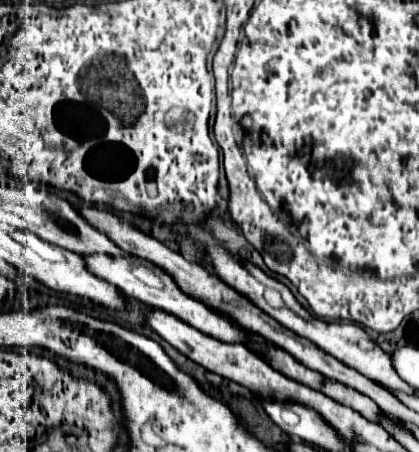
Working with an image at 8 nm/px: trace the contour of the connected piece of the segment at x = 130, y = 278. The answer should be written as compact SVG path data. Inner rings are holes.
M84 256L84 260L86 260L86 266L90 268L90 272L94 272L96 276L102 276L104 280L110 280L110 284L118 286L128 298L134 298L134 300L146 304L148 308L178 316L182 322L194 326L196 330L204 332L206 336L212 336L220 342L226 342L226 344L246 344L248 342L248 336L242 328L236 328L228 318L214 314L204 304L198 304L198 300L192 300L190 296L186 296L166 272L162 272L158 266L150 264L148 260L140 260L138 256L126 256L126 258Z

